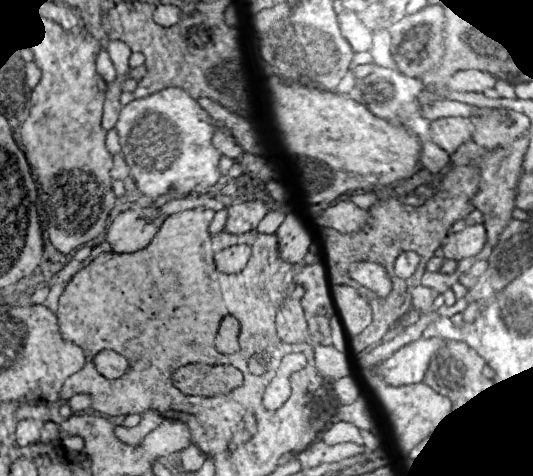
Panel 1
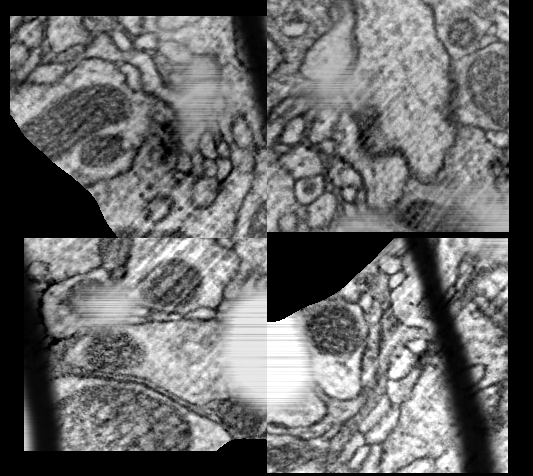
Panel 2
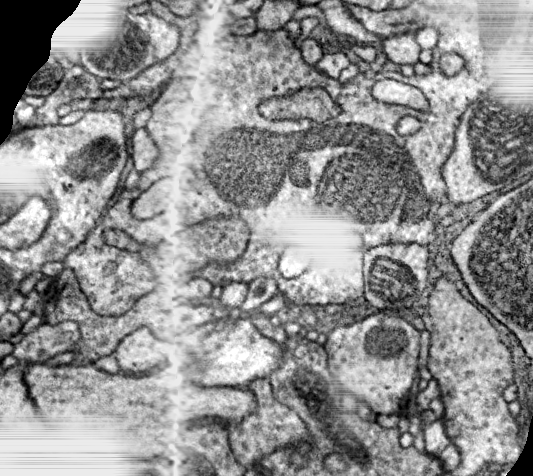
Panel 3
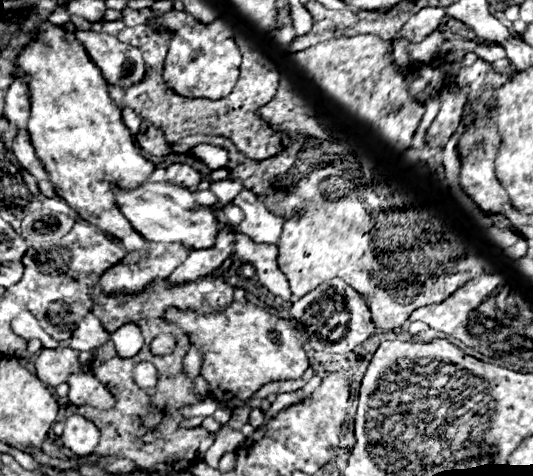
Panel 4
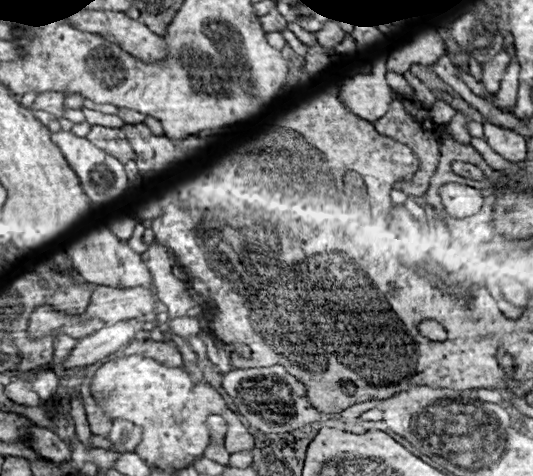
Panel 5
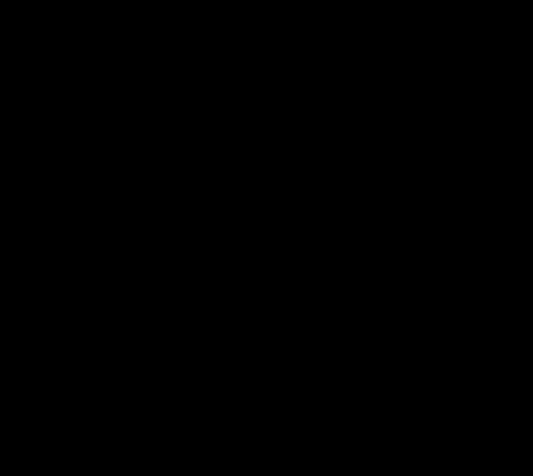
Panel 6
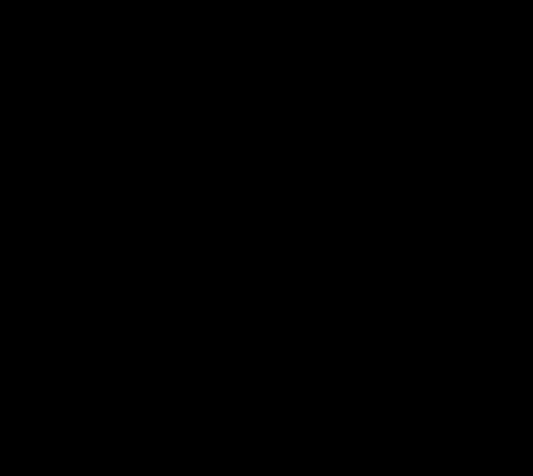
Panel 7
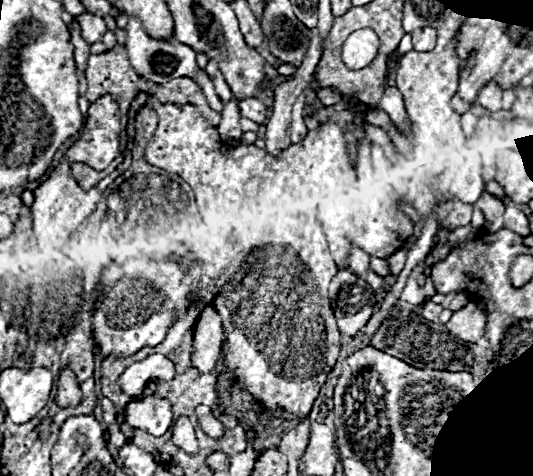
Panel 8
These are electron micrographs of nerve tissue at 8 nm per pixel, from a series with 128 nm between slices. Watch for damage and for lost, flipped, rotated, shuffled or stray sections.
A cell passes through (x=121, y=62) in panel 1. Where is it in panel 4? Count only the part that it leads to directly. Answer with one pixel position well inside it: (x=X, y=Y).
(x=228, y=441)

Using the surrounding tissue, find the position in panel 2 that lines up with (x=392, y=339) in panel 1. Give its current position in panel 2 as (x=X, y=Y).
(x=453, y=275)

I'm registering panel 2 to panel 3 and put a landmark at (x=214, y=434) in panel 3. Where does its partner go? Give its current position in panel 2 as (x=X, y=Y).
(x=448, y=114)

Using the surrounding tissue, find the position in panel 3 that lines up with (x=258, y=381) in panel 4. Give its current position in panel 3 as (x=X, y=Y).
(x=404, y=378)

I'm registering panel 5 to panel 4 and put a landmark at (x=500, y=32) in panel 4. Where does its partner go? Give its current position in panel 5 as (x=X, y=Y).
(x=472, y=105)

